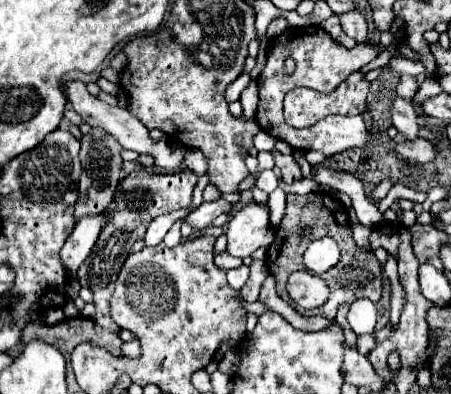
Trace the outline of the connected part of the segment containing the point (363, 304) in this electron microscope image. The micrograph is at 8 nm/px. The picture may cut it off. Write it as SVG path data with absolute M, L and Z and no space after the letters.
M358 299L350 305L348 323L356 335L372 335L376 325L376 305L368 299Z

